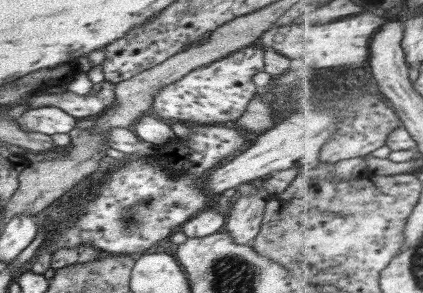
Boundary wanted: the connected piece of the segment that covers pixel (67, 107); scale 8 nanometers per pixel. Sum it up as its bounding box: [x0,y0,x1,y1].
[27,82,112,119]

